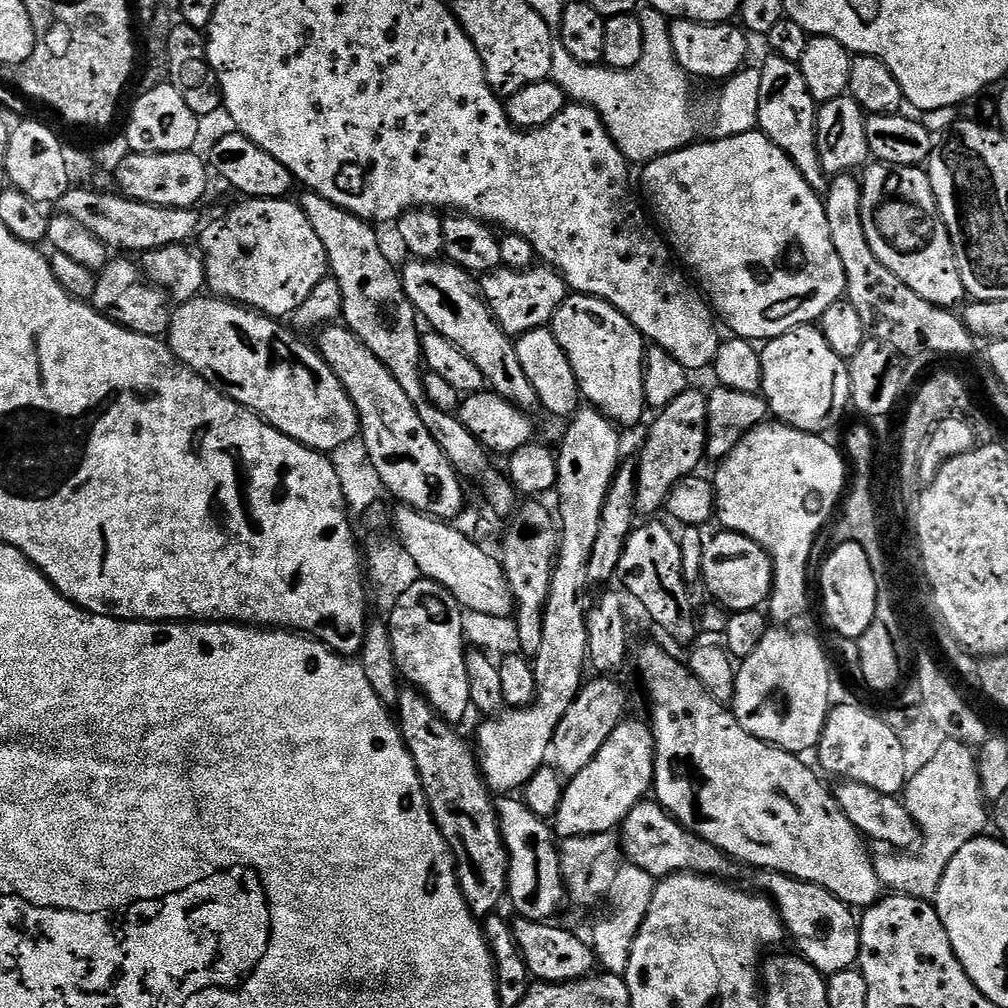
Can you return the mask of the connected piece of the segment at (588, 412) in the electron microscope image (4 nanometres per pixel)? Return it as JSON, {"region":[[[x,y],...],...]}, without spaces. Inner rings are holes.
{"region":[[[591,406],[581,407],[575,416],[567,421],[568,429],[560,440],[556,465],[555,495],[560,495],[560,516],[558,512],[559,553],[555,559],[550,582],[549,598],[545,602],[544,621],[542,622],[542,646],[534,657],[536,670],[536,698],[524,708],[508,708],[507,710],[485,719],[477,729],[474,737],[476,765],[484,776],[489,789],[496,794],[512,794],[523,789],[539,768],[545,767],[550,756],[552,739],[556,733],[558,722],[570,710],[585,683],[584,668],[588,664],[588,563],[590,550],[594,550],[594,538],[598,538],[598,522],[602,518],[602,502],[606,502],[606,494],[610,490],[616,470],[622,463],[620,457],[621,429],[613,424],[608,417]]]}

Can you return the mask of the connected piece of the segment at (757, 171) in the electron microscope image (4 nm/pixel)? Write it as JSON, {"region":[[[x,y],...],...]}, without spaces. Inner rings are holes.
{"region":[[[753,130],[746,134],[727,136],[721,140],[689,144],[687,148],[680,148],[677,152],[668,152],[664,156],[656,156],[647,161],[642,171],[644,173],[641,174],[640,180],[638,176],[638,188],[642,193],[642,200],[647,211],[651,213],[654,220],[654,215],[656,215],[655,223],[669,249],[678,257],[679,263],[694,277],[699,291],[706,297],[715,315],[723,323],[724,320],[728,323],[728,328],[732,331],[729,333],[735,334],[742,340],[767,342],[795,328],[815,325],[820,316],[826,314],[826,310],[830,310],[830,306],[834,306],[834,302],[838,302],[845,295],[846,274],[842,270],[842,258],[838,258],[838,250],[834,250],[834,242],[830,238],[830,222],[826,222],[826,210],[821,193],[815,192],[810,187],[806,178],[802,178],[802,174],[794,166],[794,162],[790,162],[788,155],[778,146],[774,146],[774,142],[770,142],[770,138],[766,138],[763,132]]]}

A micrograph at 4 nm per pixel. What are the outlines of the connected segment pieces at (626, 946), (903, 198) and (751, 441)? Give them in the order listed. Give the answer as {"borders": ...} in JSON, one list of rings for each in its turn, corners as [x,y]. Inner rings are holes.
{"borders":[[[[624,862],[615,875],[614,884],[606,897],[608,917],[596,924],[590,935],[590,943],[596,954],[597,965],[607,975],[624,976],[630,966],[630,950],[634,946],[634,938],[638,938],[638,930],[642,930],[642,922],[646,918],[646,910],[650,910],[650,902],[654,898],[657,877],[638,866]]],[[[872,162],[863,169],[863,172],[860,185],[862,230],[866,230],[866,242],[870,242],[870,250],[874,250],[874,258],[878,258],[878,262],[882,262],[882,266],[886,266],[886,270],[890,270],[894,278],[910,286],[910,290],[914,290],[918,298],[930,302],[934,307],[952,310],[963,305],[966,293],[962,274],[958,274],[958,258],[954,254],[952,239],[940,216],[938,202],[934,198],[934,190],[930,186],[927,171],[920,166],[911,168]]],[[[765,422],[747,432],[738,446],[715,465],[715,519],[720,519],[721,529],[742,534],[768,552],[772,559],[772,595],[766,608],[771,619],[780,626],[791,625],[791,620],[798,619],[808,604],[808,559],[812,556],[816,535],[831,518],[844,492],[845,457],[842,452],[840,457],[839,450],[824,440],[827,439],[823,435],[803,432],[788,424]]]]}

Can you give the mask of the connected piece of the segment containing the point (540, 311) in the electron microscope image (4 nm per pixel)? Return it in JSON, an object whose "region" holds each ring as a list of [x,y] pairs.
{"region":[[[501,266],[494,269],[493,272],[485,272],[483,276],[479,277],[478,283],[480,292],[483,294],[485,302],[488,303],[489,310],[494,314],[498,326],[506,335],[513,338],[524,336],[530,330],[538,330],[551,325],[552,316],[563,306],[570,295],[568,283],[564,281],[563,276],[555,268],[547,266],[533,266],[521,272]]]}

